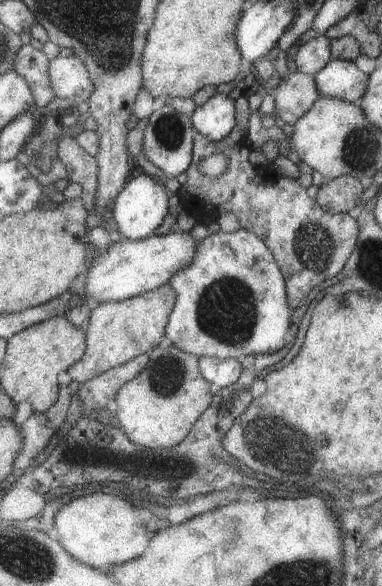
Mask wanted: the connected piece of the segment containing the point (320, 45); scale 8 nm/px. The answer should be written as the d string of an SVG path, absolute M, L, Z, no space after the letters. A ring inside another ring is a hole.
M324 35L300 44L294 62L296 70L300 73L314 75L331 59L330 39Z

